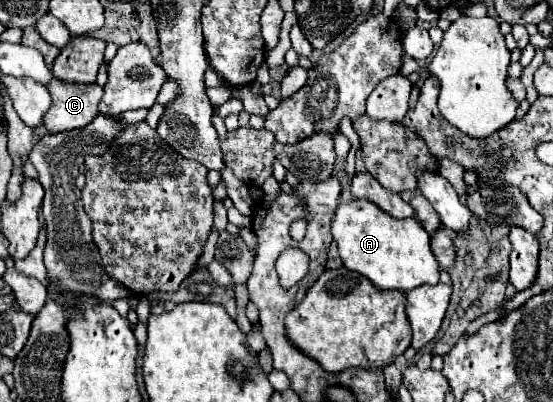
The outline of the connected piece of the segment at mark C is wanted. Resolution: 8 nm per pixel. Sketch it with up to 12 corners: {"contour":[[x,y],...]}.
{"contour":[[54,78],[44,126],[56,134],[90,124],[104,88]]}

